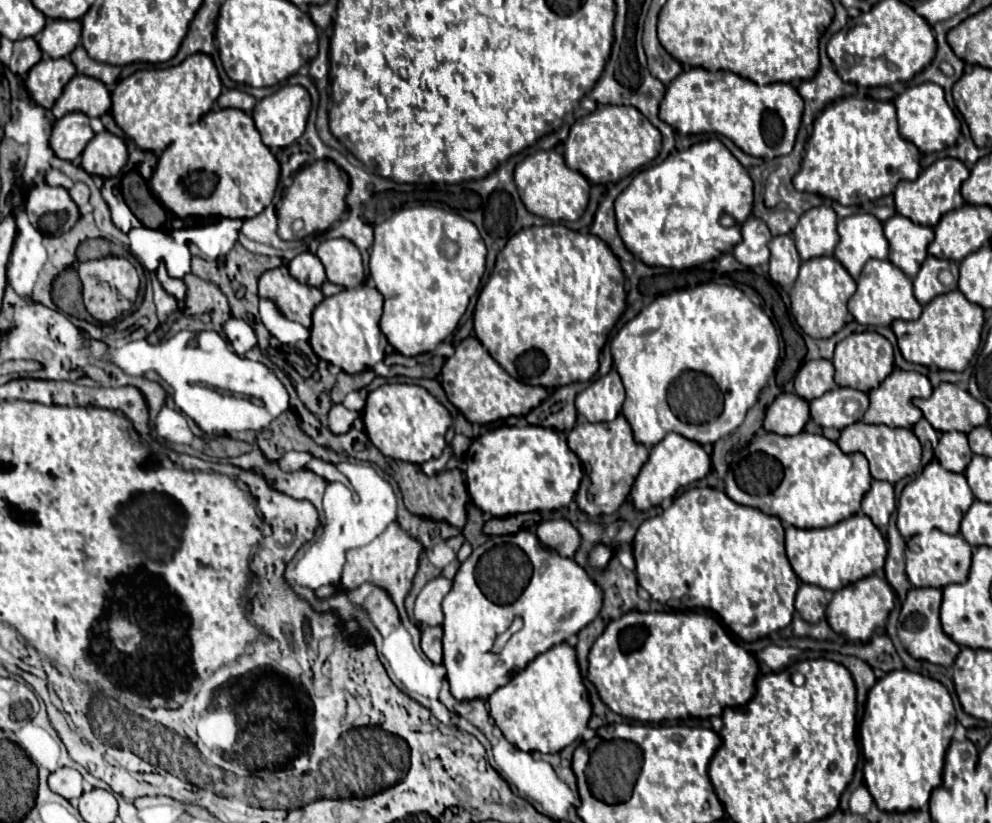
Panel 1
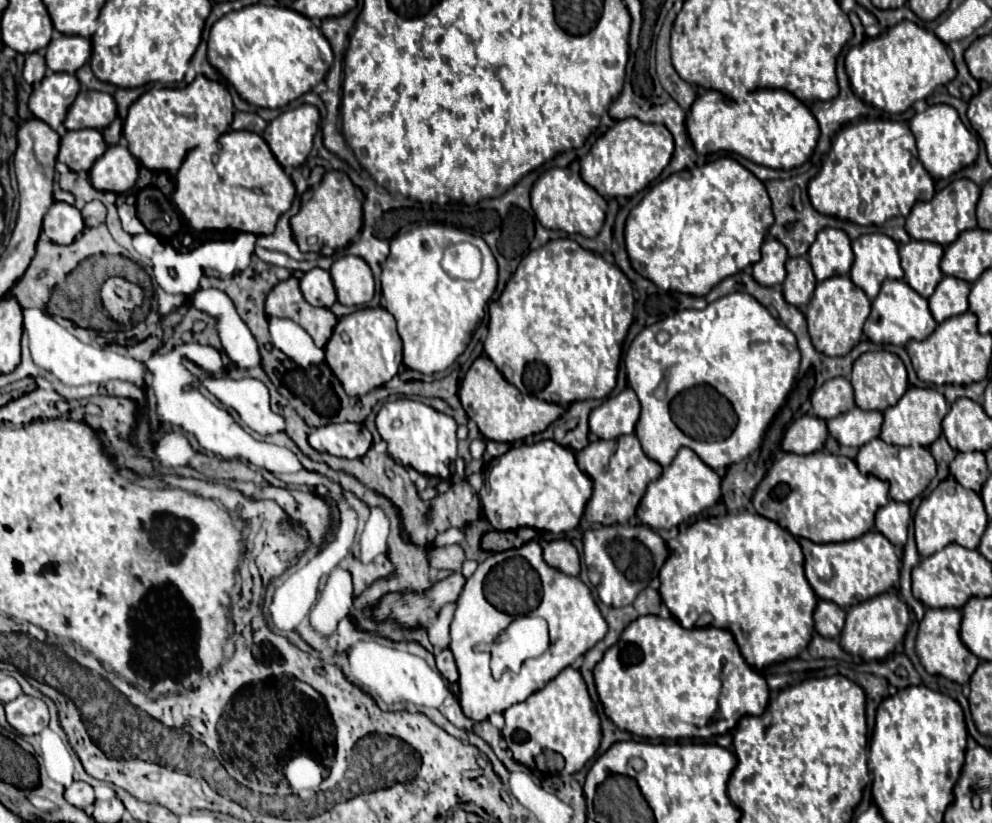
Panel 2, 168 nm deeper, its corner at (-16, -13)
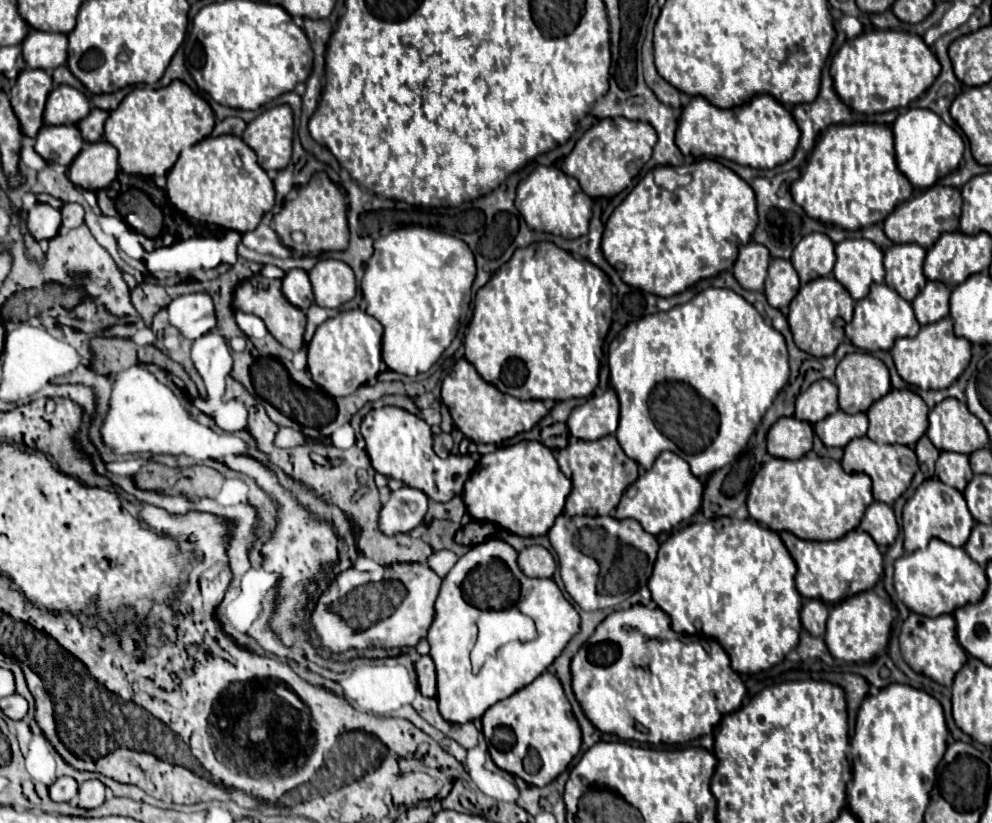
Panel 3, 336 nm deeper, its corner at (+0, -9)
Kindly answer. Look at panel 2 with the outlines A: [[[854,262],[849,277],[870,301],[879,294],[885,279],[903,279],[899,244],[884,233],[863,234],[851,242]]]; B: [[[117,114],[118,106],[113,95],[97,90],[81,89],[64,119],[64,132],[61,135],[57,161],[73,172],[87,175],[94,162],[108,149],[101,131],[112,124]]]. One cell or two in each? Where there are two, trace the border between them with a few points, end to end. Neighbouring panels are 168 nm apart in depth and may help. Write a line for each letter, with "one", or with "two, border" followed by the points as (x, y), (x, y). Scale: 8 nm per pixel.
A: one
B: two, border (64, 131), (84, 127), (94, 127), (100, 131)

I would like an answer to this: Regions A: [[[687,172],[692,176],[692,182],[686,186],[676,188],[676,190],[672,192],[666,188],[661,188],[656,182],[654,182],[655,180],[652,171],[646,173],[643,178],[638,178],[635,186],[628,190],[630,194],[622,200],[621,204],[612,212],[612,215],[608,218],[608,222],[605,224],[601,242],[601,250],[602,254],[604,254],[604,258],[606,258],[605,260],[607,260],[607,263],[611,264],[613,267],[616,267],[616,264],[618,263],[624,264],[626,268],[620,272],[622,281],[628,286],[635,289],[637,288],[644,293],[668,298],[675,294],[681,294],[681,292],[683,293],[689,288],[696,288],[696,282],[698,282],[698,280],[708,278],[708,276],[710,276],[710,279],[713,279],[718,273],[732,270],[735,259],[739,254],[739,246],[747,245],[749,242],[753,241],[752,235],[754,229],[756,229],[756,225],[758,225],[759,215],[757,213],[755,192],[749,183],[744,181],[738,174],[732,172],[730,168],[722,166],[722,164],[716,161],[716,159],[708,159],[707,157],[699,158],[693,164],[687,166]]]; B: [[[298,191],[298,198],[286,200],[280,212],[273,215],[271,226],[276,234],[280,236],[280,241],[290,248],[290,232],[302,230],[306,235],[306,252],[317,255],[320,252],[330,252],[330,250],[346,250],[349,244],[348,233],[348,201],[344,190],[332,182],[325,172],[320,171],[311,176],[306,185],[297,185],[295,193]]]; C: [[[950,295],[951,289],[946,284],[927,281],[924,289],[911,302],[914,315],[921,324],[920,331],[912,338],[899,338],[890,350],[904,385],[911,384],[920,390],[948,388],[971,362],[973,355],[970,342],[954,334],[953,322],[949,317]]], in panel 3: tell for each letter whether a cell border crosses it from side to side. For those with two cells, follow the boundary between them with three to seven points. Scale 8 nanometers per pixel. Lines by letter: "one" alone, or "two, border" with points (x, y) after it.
A: one
B: one
C: two, border (948, 317), (942, 317), (932, 323), (921, 325)

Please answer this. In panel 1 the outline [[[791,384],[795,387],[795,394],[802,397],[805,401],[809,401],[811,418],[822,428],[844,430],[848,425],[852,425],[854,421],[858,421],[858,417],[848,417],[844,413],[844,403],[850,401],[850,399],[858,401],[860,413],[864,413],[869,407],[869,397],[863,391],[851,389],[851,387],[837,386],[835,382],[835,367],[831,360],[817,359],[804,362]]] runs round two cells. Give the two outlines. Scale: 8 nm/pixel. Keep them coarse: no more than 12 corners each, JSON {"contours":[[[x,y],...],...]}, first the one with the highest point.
{"contours":[[[826,359],[804,362],[791,384],[813,401],[837,387]],[[835,387],[809,401],[811,418],[822,428],[844,430],[858,417],[844,413],[846,401],[867,411],[869,397],[851,387]]]}

